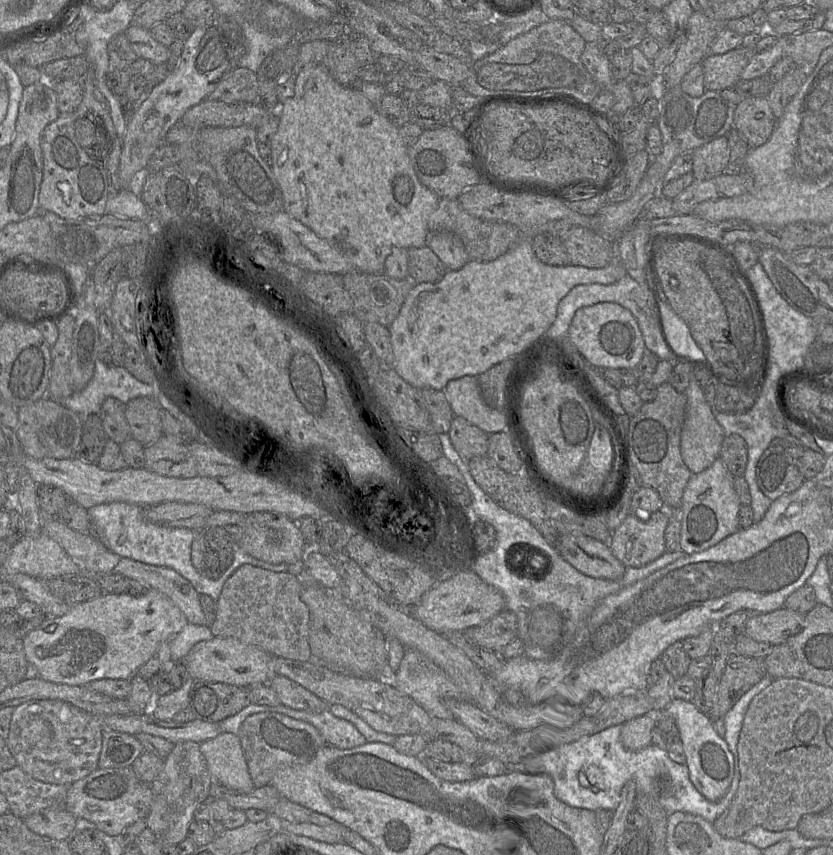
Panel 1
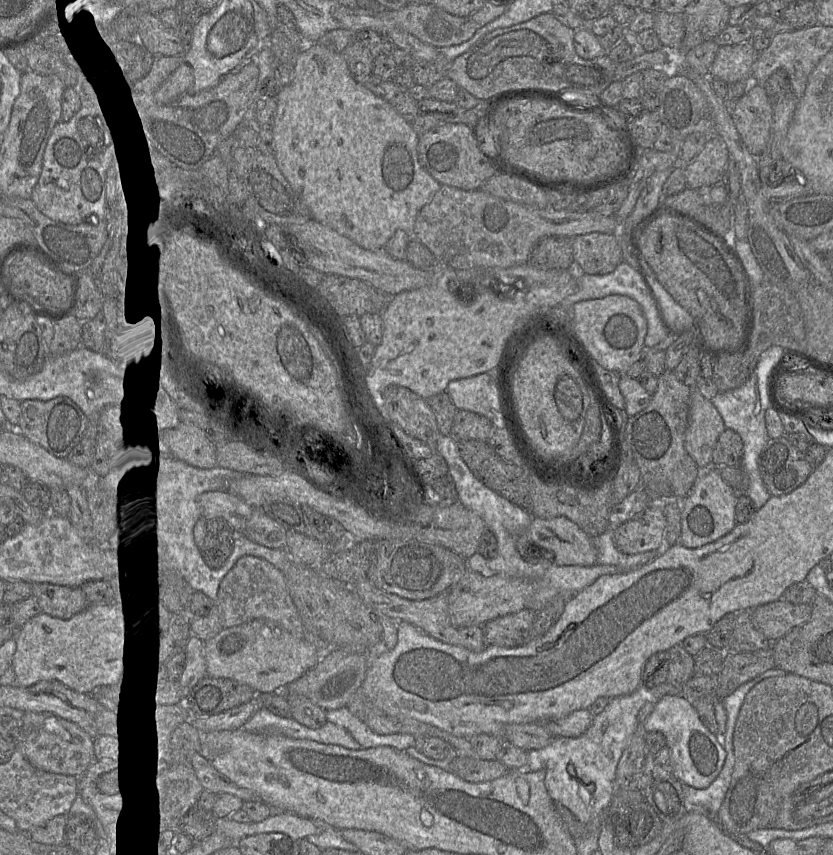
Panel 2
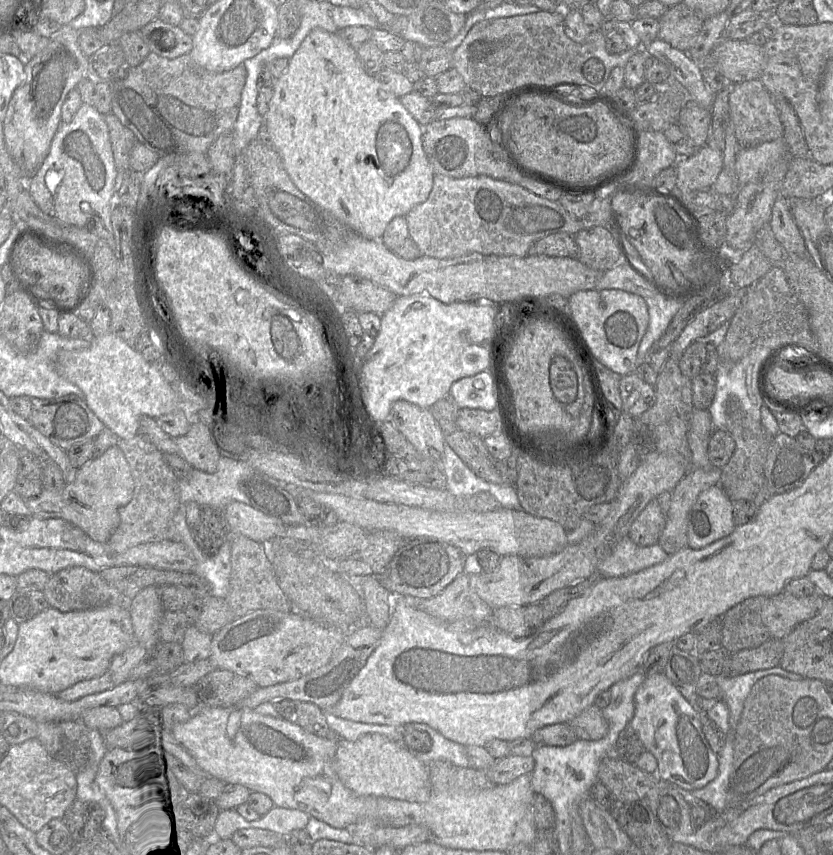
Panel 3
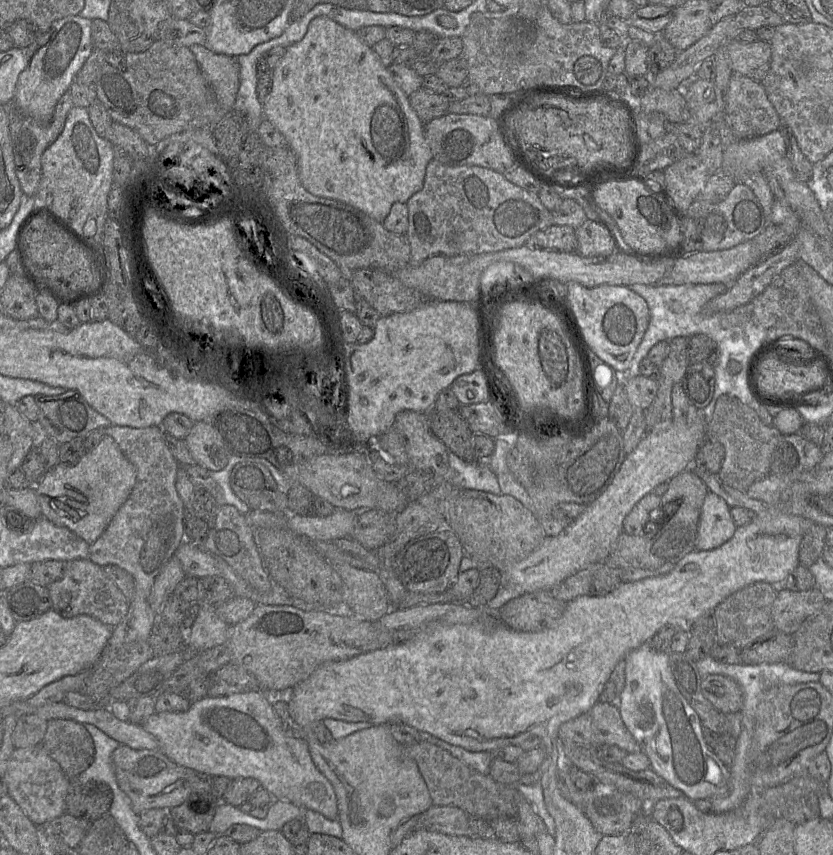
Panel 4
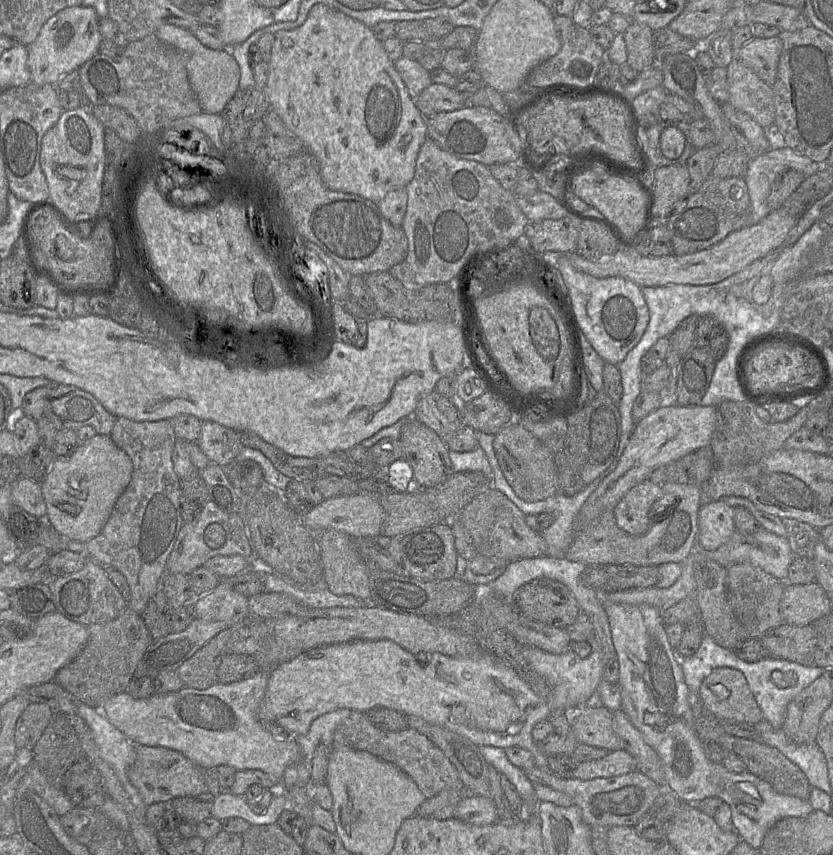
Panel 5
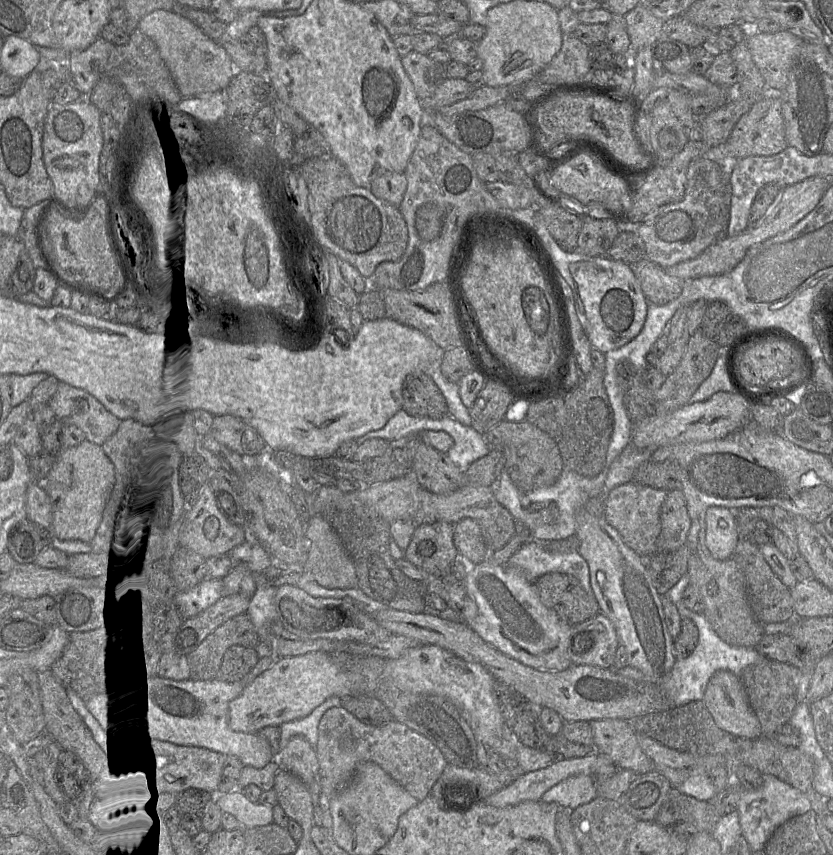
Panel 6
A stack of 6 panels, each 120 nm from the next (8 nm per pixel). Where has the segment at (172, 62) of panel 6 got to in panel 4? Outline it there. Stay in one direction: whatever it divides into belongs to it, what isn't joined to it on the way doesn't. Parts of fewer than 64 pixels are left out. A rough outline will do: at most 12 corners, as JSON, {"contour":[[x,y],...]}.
{"contour":[[189,47],[219,104],[234,108],[240,85],[236,57]]}

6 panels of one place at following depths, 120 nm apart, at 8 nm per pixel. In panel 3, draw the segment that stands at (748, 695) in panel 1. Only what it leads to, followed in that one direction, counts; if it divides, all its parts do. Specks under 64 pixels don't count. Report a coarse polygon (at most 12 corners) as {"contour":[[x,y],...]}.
{"contour":[[777,667],[735,677],[715,676],[729,708],[726,741],[733,741],[744,701],[753,685],[768,675],[790,680],[803,676]]}

